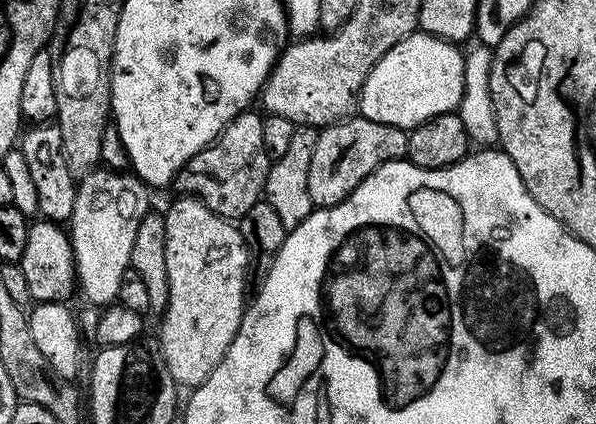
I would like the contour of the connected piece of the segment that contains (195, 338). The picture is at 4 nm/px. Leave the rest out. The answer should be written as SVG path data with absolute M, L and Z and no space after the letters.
M188 195L178 196L178 201L173 201L169 205L169 210L164 210L165 230L167 231L167 287L169 288L169 298L167 299L167 307L164 313L160 314L161 321L161 341L159 340L159 348L161 357L165 360L167 371L171 375L171 379L178 387L196 387L202 385L211 375L211 371L215 371L215 367L219 367L219 363L227 355L227 351L231 347L231 343L235 339L235 335L239 331L241 321L245 318L245 310L247 308L247 294L245 291L245 272L247 271L247 247L243 243L243 235L240 228L232 220L220 217L216 209L205 205L198 197Z

